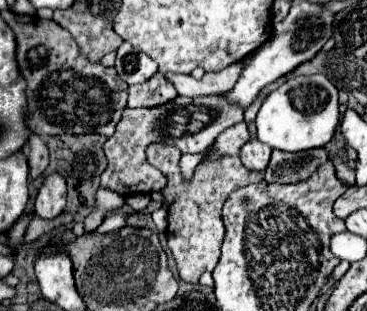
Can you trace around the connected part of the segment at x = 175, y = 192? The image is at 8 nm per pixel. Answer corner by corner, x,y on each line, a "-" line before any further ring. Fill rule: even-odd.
161,142
151,144
147,148
147,160
155,168
159,168
169,180
165,190
161,190
165,200
173,202
171,208
169,208
169,214
167,214
169,250
175,256
179,276
185,282
197,284
199,276
203,272
211,272
219,262
223,232
225,232
223,220
221,220
221,210
223,210
223,204
225,204
227,196
241,186
261,182
263,172
245,170
245,166
239,162
239,156
229,156
229,158
219,158
217,162
201,162
195,168
193,180
189,184
185,184
181,180
181,174
179,174
179,158
181,158
181,152
177,148
161,144

